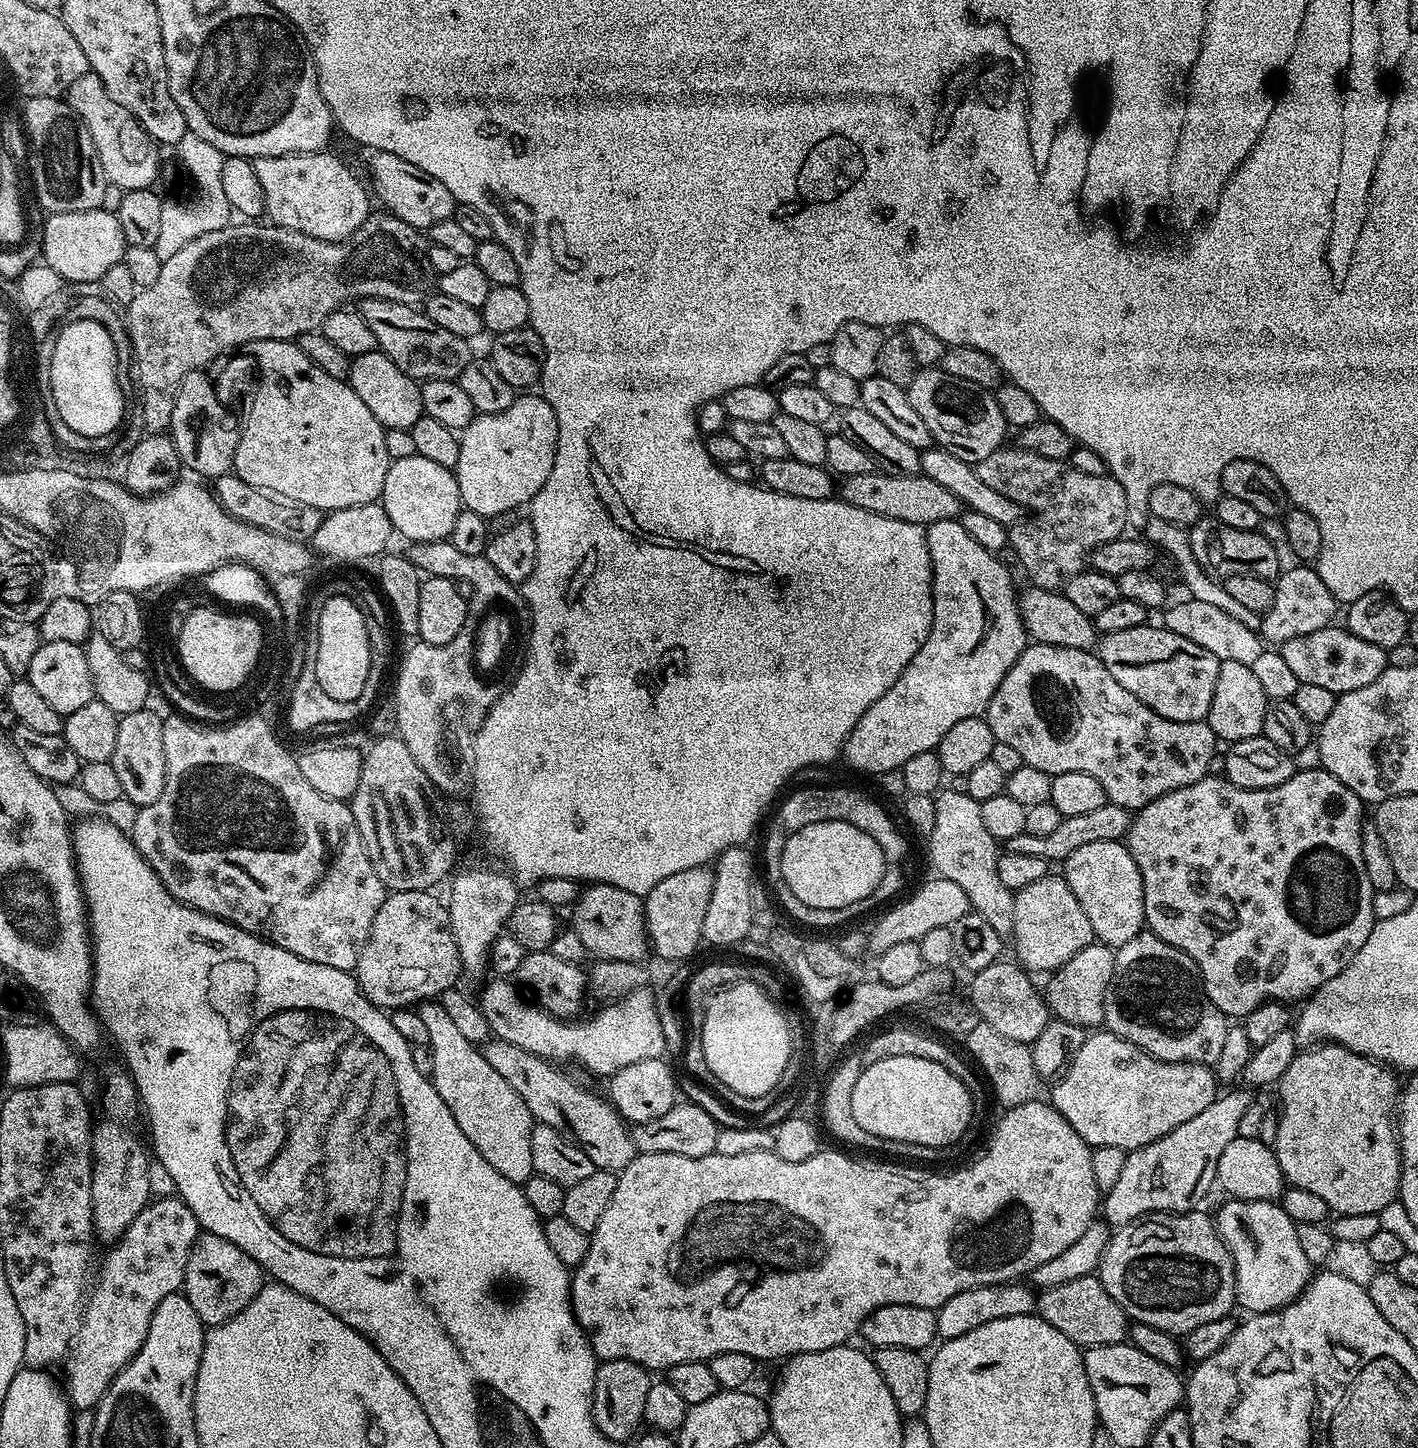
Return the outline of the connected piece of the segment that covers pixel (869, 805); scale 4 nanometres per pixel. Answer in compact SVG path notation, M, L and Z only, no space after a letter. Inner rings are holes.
M808 786L794 791L780 806L777 805L773 814L774 816L772 818L770 816L767 821L769 824L766 824L762 842L774 842L774 844L772 844L772 848L763 844L760 848L762 868L772 876L778 876L781 872L782 851L785 850L786 842L790 840L790 836L805 826L815 824L815 822L850 822L858 829L866 831L866 834L869 834L870 838L874 839L882 850L884 874L878 886L874 888L874 892L868 894L861 902L851 903L850 906L840 907L838 910L828 910L828 916L832 916L832 920L828 920L828 930L843 927L842 924L872 911L880 904L886 901L889 903L894 898L892 896L901 888L904 880L900 866L906 856L906 840L900 834L891 816L872 797L844 786ZM768 854L770 854L770 858L764 858Z

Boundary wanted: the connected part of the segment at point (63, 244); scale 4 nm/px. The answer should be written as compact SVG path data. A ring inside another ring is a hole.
M103 206L94 210L78 210L77 212L53 212L44 221L44 237L42 238L42 260L50 266L69 285L98 282L110 270L110 266L121 263L124 259L124 235L115 212L106 211Z

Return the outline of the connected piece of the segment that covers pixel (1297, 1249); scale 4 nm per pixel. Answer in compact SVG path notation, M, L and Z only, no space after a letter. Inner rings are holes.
M1225 1199L1225 1204L1214 1212L1216 1229L1222 1242L1230 1250L1236 1275L1236 1304L1245 1308L1245 1313L1259 1314L1285 1308L1288 1304L1304 1295L1304 1288L1314 1275L1314 1265L1298 1242L1296 1223L1282 1210L1279 1203L1271 1200L1234 1200Z

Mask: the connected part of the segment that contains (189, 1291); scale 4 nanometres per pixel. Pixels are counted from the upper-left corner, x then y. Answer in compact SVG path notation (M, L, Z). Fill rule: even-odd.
M204 1234L188 1253L182 1295L198 1310L198 1318L205 1326L215 1326L246 1310L265 1283L264 1269L246 1250L234 1246L234 1242L226 1242L226 1238Z

